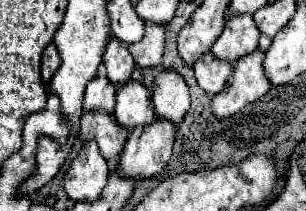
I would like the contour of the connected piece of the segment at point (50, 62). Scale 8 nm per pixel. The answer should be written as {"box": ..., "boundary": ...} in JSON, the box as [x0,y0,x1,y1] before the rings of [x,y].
{"box":[42,44,60,84],"boundary":[[[50,44],[46,50],[44,50],[44,56],[42,56],[42,80],[44,84],[50,82],[50,78],[54,76],[54,72],[58,70],[60,66],[60,54],[56,50],[54,44]]]}

